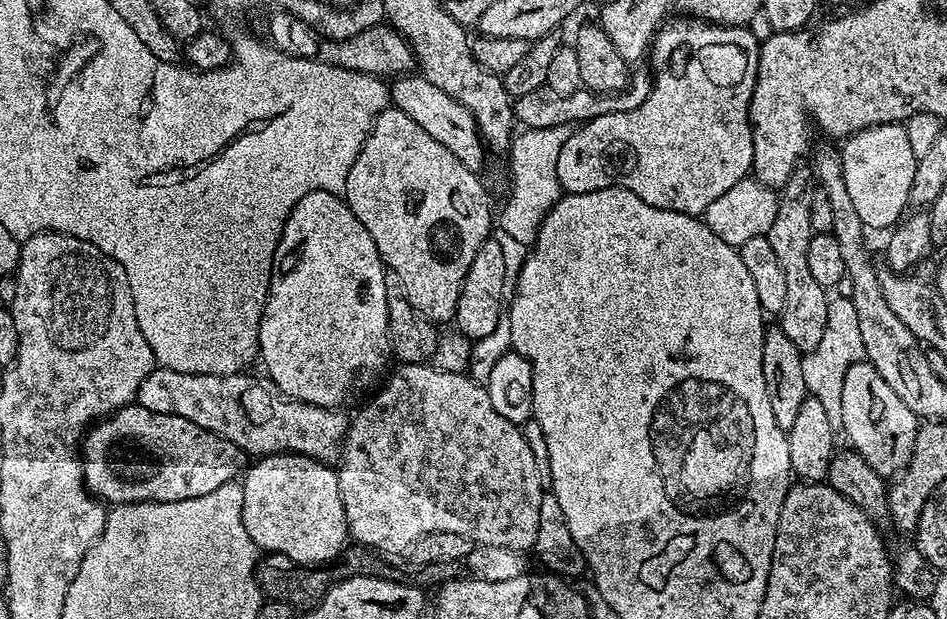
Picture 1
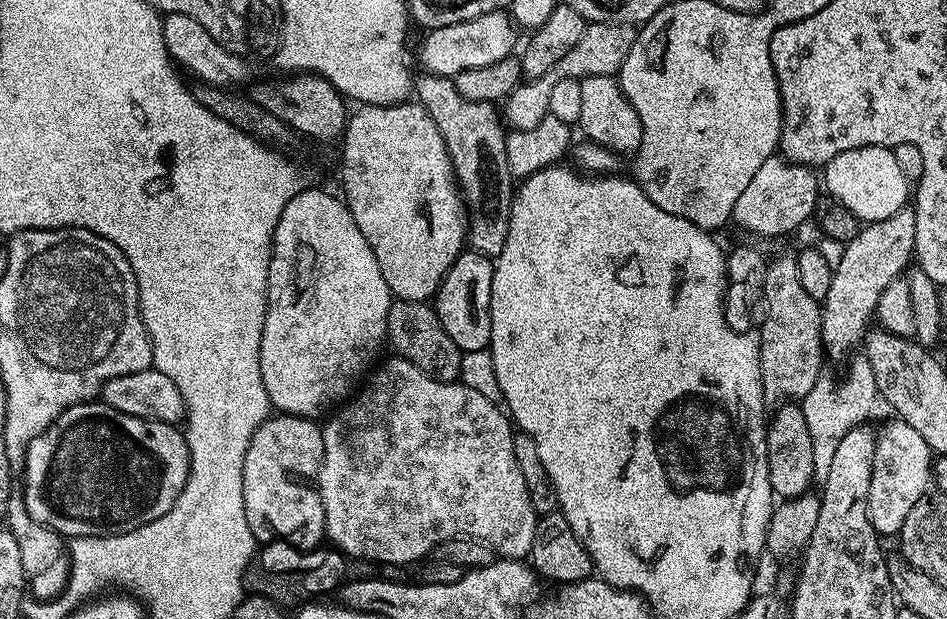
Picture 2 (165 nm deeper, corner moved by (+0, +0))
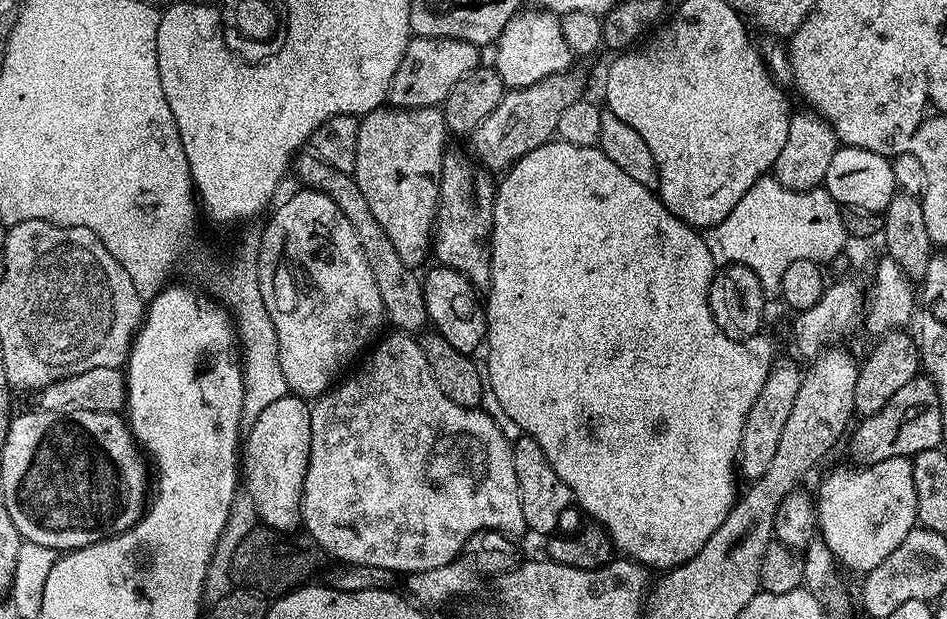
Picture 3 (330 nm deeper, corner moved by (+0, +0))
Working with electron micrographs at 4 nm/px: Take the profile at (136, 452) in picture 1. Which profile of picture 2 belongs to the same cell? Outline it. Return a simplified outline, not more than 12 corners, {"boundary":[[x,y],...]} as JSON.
{"boundary":[[72,404],[28,444],[22,503],[62,538],[162,518],[175,424]]}

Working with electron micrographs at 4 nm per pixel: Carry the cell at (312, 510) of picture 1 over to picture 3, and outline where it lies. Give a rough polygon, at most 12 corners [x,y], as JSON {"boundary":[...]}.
{"boundary":[[270,402],[242,440],[259,523],[300,528],[311,407]]}

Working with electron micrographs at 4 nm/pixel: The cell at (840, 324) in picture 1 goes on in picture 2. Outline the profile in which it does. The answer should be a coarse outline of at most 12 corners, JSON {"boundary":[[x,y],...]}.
{"boundary":[[867,357],[800,402],[822,484],[844,434],[878,402]]}

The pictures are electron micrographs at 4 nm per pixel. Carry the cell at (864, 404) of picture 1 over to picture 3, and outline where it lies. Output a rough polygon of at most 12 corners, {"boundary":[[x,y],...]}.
{"boundary":[[907,455],[824,480],[822,538],[867,574],[917,527]]}

